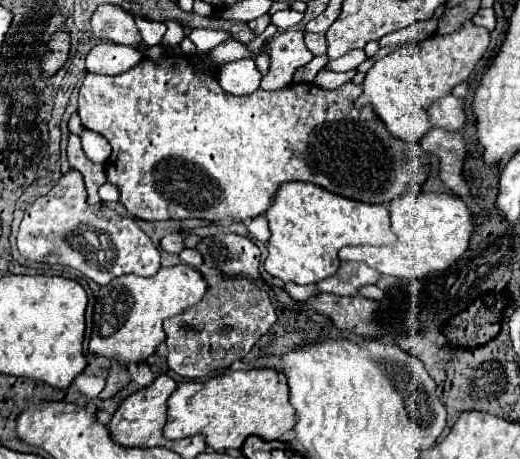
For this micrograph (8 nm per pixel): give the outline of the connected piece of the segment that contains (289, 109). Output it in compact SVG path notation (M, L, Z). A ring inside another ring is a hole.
M165 56L161 64L151 62L149 58L143 58L135 68L131 68L125 74L119 76L107 76L95 73L85 74L83 82L78 93L78 112L81 124L89 130L99 132L101 136L105 136L109 140L109 144L113 146L113 154L109 156L109 162L105 164L107 168L107 180L115 186L119 186L121 190L121 204L127 208L127 212L131 212L133 216L141 218L141 220L185 220L185 218L201 218L201 220L209 220L209 222L219 222L219 220L233 220L233 222L247 222L253 220L257 216L263 216L273 198L275 192L279 190L279 186L283 182L311 182L317 184L333 194L357 200L357 202L367 202L367 204L389 204L391 200L399 198L403 192L409 194L411 190L419 190L419 188L411 188L409 184L413 184L413 180L405 174L405 166L413 156L413 150L407 142L397 140L397 154L395 154L395 136L391 136L385 130L385 124L371 112L369 116L361 116L361 108L355 108L355 100L361 96L363 86L347 82L341 88L335 90L323 90L315 84L291 84L287 88L281 88L277 92L265 92L265 90L257 90L249 96L231 96L225 94L217 82L217 78L213 74L199 74L193 64L189 62L189 58L173 58L173 56Z

